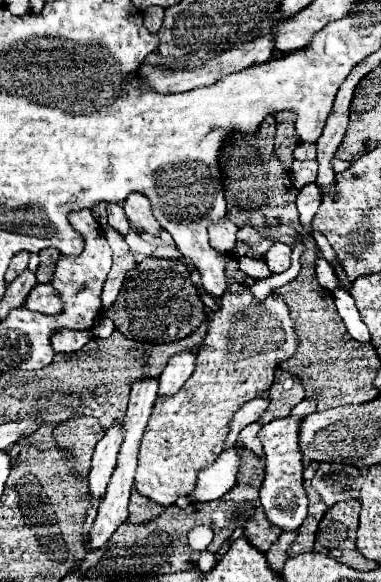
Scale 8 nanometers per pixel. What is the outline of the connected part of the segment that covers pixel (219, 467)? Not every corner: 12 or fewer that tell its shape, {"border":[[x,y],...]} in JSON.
{"border":[[235,444],[199,470],[191,500],[217,500],[235,484]]}

